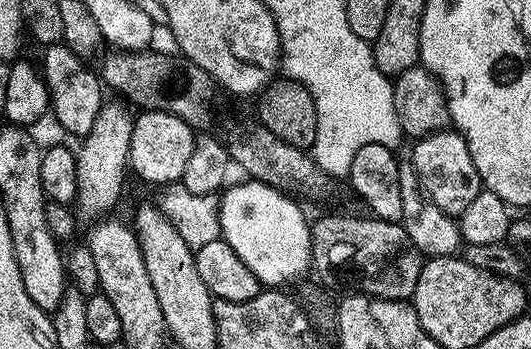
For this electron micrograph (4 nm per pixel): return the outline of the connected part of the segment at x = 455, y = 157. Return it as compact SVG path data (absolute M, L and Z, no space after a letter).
M456 129L435 131L432 135L424 135L412 144L411 160L414 165L421 190L428 202L443 209L443 213L459 217L481 190L481 178L471 161L471 153L467 149L467 141Z

